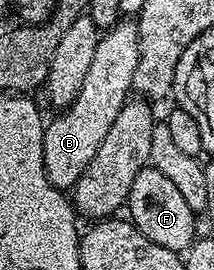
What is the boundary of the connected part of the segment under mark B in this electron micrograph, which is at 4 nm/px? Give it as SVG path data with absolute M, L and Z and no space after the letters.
M122 19L98 39L91 66L83 78L83 86L79 86L79 94L68 108L58 111L57 117L45 124L41 153L45 163L45 177L52 187L72 189L83 170L87 170L91 158L95 158L95 150L99 150L99 142L107 138L111 122L115 122L119 110L130 95L138 62L137 26L132 19Z

